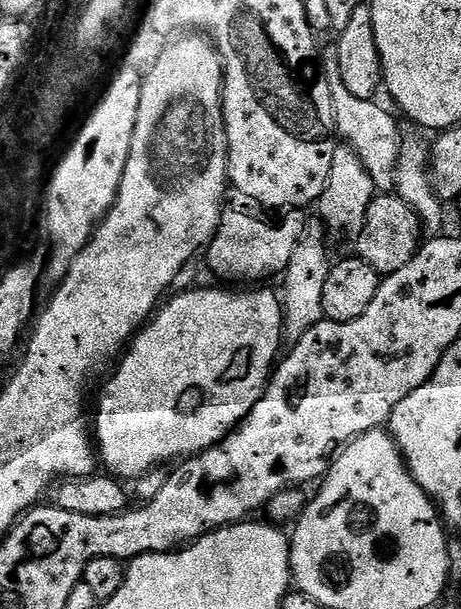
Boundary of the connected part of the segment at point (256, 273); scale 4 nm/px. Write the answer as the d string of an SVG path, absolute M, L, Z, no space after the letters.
M239 208L224 209L216 235L205 250L210 270L227 284L253 284L255 280L284 273L308 226L309 216L306 214L304 209L286 211L283 222L279 223L261 220Z

